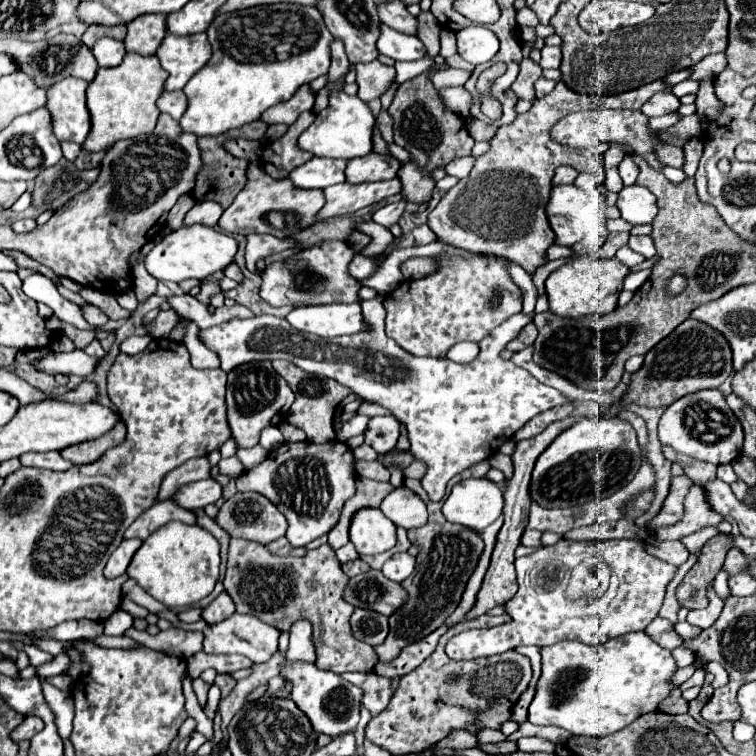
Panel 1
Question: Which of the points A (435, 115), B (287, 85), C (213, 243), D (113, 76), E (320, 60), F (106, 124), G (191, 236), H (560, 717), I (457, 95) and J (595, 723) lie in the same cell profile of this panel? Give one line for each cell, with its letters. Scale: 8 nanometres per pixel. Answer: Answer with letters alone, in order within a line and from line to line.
A
B E
C G
D F
H J
I

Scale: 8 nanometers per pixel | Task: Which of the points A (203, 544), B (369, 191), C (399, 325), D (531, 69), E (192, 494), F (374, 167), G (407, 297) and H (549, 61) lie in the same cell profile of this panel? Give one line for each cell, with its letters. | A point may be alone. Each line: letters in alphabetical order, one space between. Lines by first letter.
A
B
C G
D
E
F
H

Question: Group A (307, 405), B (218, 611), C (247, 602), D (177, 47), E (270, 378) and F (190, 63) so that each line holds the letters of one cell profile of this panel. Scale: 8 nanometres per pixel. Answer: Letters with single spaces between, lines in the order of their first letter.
A
B
C
D F
E

